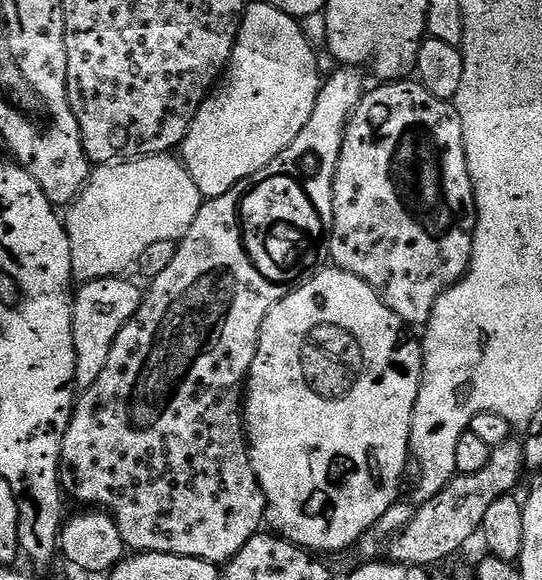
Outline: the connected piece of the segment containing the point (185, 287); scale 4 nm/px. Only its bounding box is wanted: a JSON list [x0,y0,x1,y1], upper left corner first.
[60,67,364,563]

